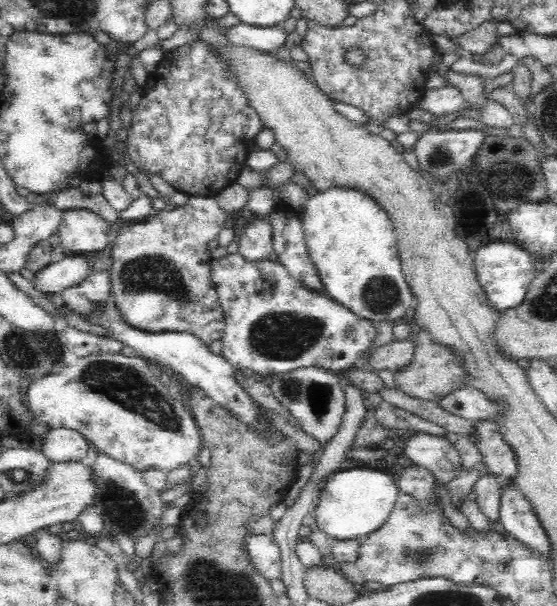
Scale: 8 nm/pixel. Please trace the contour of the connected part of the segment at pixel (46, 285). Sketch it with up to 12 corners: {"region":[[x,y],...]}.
{"region":[[67,254],[35,273],[33,288],[59,294],[91,274],[95,256]]}

